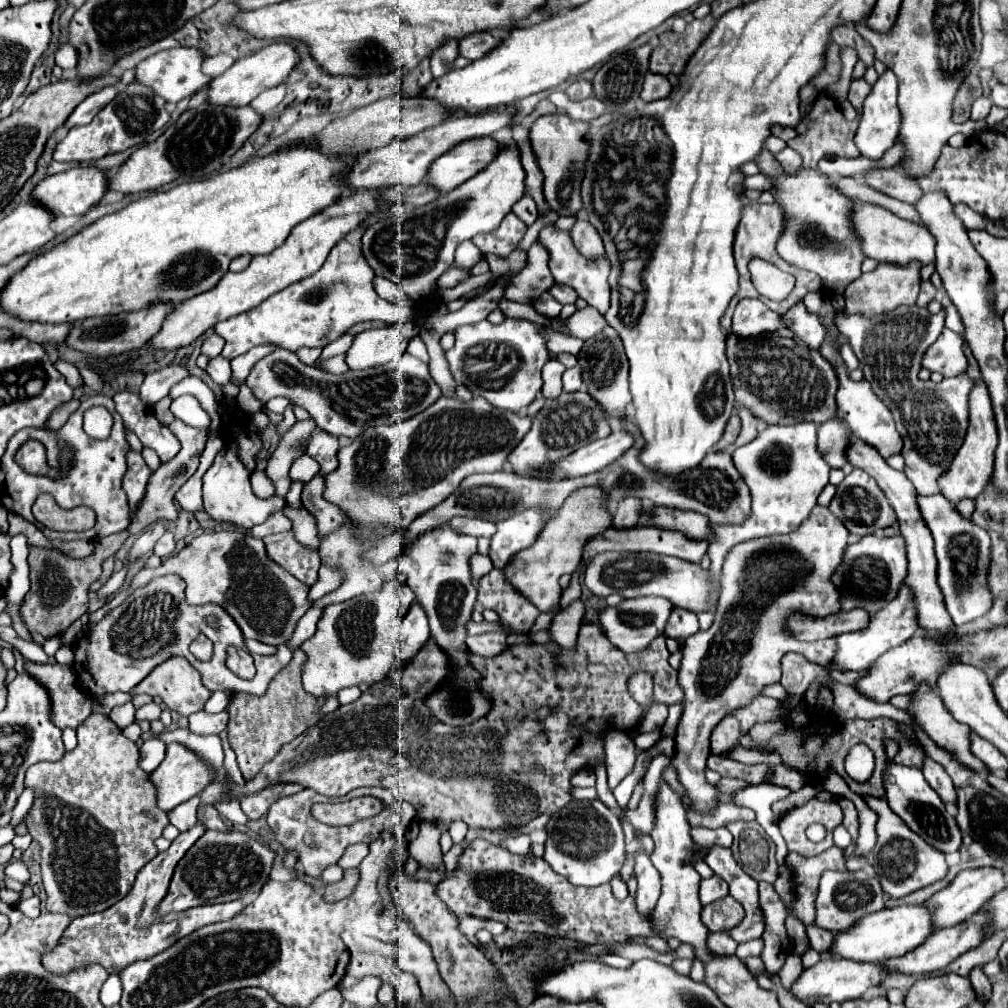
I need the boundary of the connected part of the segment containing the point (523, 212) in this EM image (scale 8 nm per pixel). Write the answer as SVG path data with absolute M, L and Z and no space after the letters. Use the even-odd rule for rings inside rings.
M524 196L524 198L520 198L516 204L514 204L514 208L512 208L512 212L524 222L524 224L534 224L534 220L538 218L538 210L536 210L536 204L534 204L534 200L530 198L530 196Z

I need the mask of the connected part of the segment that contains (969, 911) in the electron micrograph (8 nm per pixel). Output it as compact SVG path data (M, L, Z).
M974 868L974 870L964 870L960 872L952 884L948 884L944 890L936 892L926 906L932 908L932 916L938 928L954 926L960 924L962 920L968 920L972 914L976 914L982 906L988 904L992 896L996 896L1002 888L1006 888L1006 878L1004 872L998 868Z

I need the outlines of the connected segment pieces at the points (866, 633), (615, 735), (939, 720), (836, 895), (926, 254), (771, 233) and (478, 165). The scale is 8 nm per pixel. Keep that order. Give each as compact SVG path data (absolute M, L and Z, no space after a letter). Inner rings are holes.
M902 582L902 588L898 590L896 598L884 608L880 608L876 614L872 614L870 624L864 630L838 636L838 654L834 662L846 670L864 670L870 664L874 664L878 656L882 656L884 652L888 652L890 648L898 644L904 644L908 638L912 638L916 628L918 628L918 618L916 618L916 608L914 608L914 594L912 594L912 588Z
M606 732L606 768L610 792L626 774L632 772L636 756L638 750L634 740L626 732Z
M922 684L914 696L916 700L910 704L908 710L922 726L922 730L938 746L950 750L968 768L972 768L978 774L988 774L986 766L970 752L970 728L966 724L956 722L950 716L950 712L942 704L942 698L928 684Z
M824 872L820 880L820 892L816 898L816 926L826 928L834 934L846 932L858 922L866 912L878 912L884 908L882 886L878 878L870 878L866 872ZM850 912L850 914L844 914Z
M856 204L852 208L852 228L856 238L860 238L860 248L868 258L878 262L892 262L892 264L908 264L910 260L920 260L922 264L934 262L934 246L936 240L924 226L912 224L894 216L890 210L876 206L876 204Z
M748 204L744 210L742 210L742 220L740 220L740 226L738 226L738 232L736 232L736 240L734 240L734 258L736 258L736 268L738 268L738 274L740 274L740 290L738 294L734 296L734 300L730 302L724 318L722 318L722 328L726 332L730 332L730 326L732 326L732 314L734 314L734 308L736 304L742 300L742 298L760 298L760 294L756 292L756 288L752 286L752 280L750 280L750 272L748 272L748 262L752 258L762 258L774 266L778 266L780 270L788 270L788 264L778 256L776 252L776 242L780 240L782 236L782 228L784 228L784 212L780 208L780 204Z
M492 136L464 140L446 152L446 156L434 160L428 172L428 184L440 192L450 192L464 180L470 180L470 176L476 176L476 172L482 172L498 156L500 148L502 144Z

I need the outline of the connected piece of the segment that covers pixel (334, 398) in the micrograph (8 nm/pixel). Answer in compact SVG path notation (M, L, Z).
M274 350L258 364L254 364L246 386L252 388L254 396L268 402L274 396L286 396L296 406L302 406L316 420L318 428L332 436L356 438L364 428L374 424L398 424L418 412L424 412L440 398L440 388L428 374L428 366L416 356L404 352L396 360L366 370L348 370L346 374L328 374L314 366L300 362L294 352Z

